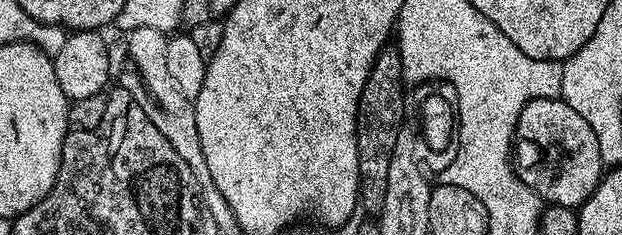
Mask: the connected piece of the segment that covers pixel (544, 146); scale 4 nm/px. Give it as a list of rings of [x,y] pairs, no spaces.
[[[562,97],[534,99],[521,109],[511,145],[511,162],[517,177],[548,204],[582,207],[604,177],[604,154],[605,148],[597,145],[597,136],[589,121],[585,121],[581,113],[569,109]]]

